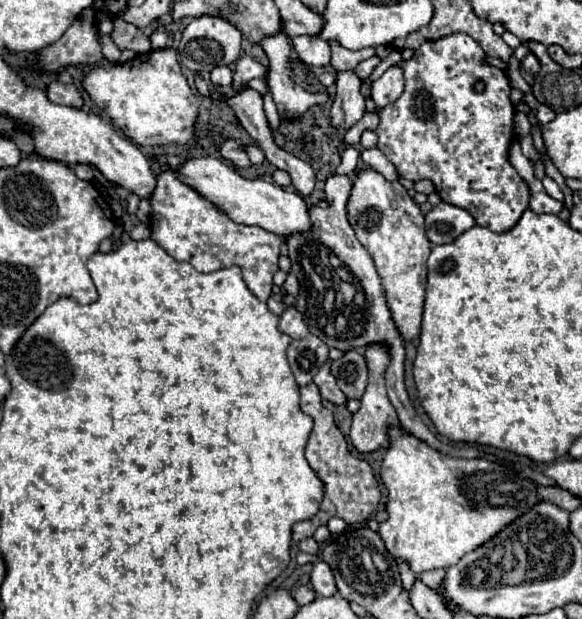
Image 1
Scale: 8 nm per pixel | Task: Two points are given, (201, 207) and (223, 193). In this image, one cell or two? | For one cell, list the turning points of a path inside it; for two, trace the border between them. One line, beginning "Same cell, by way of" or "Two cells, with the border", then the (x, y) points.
Two cells, with the border (187, 184), (195, 188), (197, 192), (200, 192), (201, 196), (204, 196), (207, 200), (217, 204), (233, 220)

